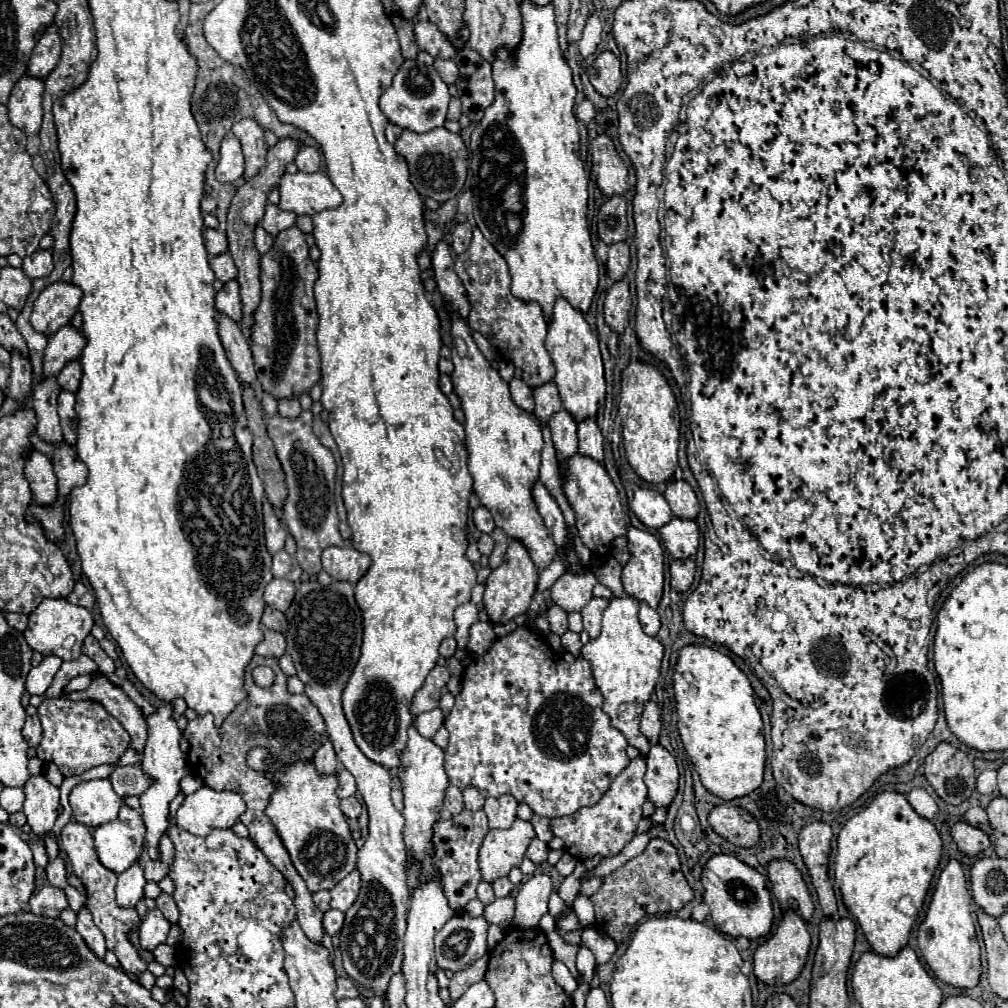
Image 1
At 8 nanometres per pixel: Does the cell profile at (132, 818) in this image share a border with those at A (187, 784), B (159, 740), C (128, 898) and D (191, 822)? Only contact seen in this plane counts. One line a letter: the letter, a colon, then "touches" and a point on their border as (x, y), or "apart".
A: apart
B: touches (145, 830)
C: touches (129, 866)
D: apart

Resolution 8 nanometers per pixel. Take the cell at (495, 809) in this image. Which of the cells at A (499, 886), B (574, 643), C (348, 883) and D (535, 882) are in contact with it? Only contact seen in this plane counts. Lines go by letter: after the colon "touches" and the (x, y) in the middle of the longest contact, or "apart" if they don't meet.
A: apart
B: apart
C: apart
D: apart

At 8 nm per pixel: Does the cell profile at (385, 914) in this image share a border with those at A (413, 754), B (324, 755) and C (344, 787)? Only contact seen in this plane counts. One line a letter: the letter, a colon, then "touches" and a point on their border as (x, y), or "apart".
A: touches (403, 834)
B: touches (334, 751)
C: touches (351, 774)

